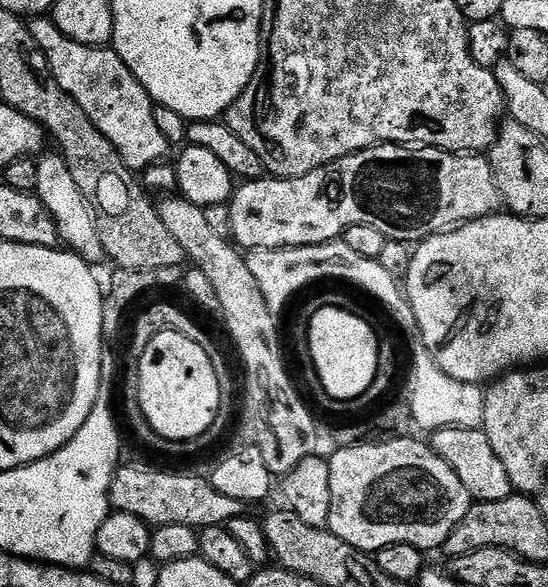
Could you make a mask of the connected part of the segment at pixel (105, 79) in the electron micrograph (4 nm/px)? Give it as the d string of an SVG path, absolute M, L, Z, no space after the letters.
M50 16L35 17L29 23L29 28L32 32L32 40L36 40L36 44L48 60L56 84L60 84L60 88L64 88L64 92L68 92L68 96L72 96L72 100L76 100L76 104L84 108L84 116L88 116L88 120L92 120L92 124L96 124L96 128L111 141L130 171L147 170L152 163L161 162L167 157L166 153L172 150L172 143L164 140L164 136L160 136L160 128L156 128L154 119L156 103L149 92L138 83L136 76L126 67L124 60L113 48L85 46L76 44L76 40L68 40L68 36L60 33L53 17Z

